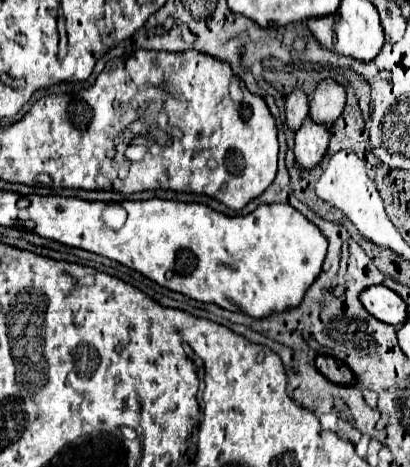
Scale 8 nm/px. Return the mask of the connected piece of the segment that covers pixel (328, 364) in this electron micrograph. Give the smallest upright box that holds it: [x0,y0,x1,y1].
[315,356,355,386]

